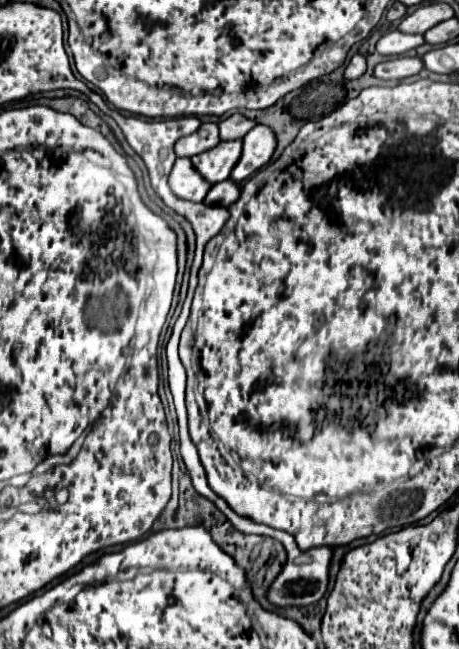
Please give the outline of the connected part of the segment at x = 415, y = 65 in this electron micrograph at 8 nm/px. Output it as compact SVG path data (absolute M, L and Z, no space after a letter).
M400 56L400 58L392 58L388 62L382 62L376 66L374 74L376 78L382 80L402 80L408 76L418 74L424 68L424 62L418 56Z

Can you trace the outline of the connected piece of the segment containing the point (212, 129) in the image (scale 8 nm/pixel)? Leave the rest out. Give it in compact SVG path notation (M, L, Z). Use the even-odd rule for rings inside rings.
M202 124L198 128L198 132L182 138L176 142L176 156L194 156L194 154L202 154L214 146L220 144L220 136L218 136L218 124Z

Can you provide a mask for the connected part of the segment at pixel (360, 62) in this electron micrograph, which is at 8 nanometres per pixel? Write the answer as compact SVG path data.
M354 54L352 60L350 60L348 66L346 66L344 76L346 76L348 80L354 80L354 78L360 78L364 72L366 72L366 58L364 58L362 54Z

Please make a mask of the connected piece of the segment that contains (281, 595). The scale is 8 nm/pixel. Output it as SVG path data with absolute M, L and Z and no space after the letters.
M256 524L256 528L262 528L262 536L282 542L282 546L288 552L286 568L282 568L278 580L274 580L272 588L268 590L270 602L274 602L278 606L308 606L308 604L314 604L320 598L324 598L328 592L328 572L330 572L330 560L332 560L334 550L328 546L318 546L318 548L310 548L310 550L302 552L288 532L278 532L278 530L274 530L270 526L262 526L262 524Z

